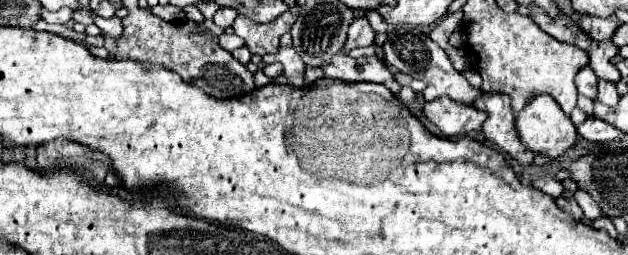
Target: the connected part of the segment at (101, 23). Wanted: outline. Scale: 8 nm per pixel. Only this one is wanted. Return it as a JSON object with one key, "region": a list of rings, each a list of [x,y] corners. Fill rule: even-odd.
{"region":[[[94,16],[94,22],[96,22],[96,26],[102,30],[102,32],[106,32],[108,36],[114,36],[114,38],[118,38],[120,36],[120,32],[124,32],[124,26],[122,26],[122,20],[118,18],[118,16],[112,16],[112,18],[100,18],[100,16]]]}

